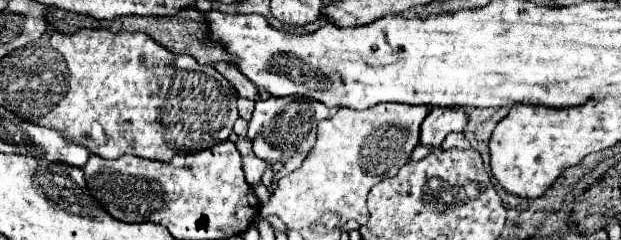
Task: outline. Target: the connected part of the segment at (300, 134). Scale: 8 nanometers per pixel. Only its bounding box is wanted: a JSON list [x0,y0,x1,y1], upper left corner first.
[249,97,331,173]

